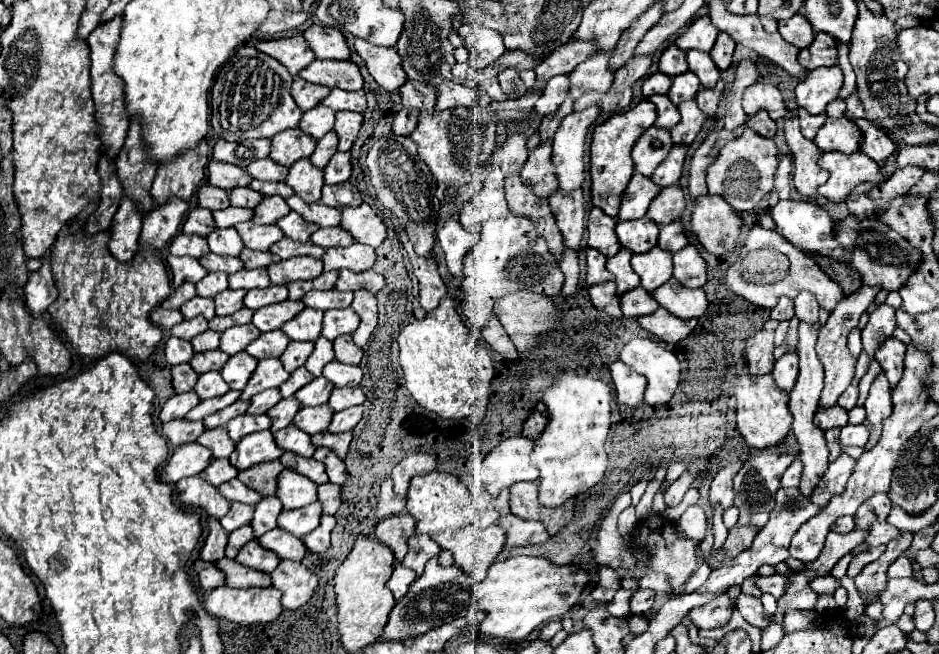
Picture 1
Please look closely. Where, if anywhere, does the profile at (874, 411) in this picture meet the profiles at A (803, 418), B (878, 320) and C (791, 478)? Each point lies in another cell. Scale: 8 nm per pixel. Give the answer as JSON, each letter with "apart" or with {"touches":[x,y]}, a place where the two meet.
{"A":"apart","B":"apart","C":"apart"}

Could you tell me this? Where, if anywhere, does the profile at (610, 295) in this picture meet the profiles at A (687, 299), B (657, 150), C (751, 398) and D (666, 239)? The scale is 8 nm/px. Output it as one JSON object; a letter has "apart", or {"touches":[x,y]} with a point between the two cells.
{"A":"apart","B":"apart","C":"apart","D":"apart"}

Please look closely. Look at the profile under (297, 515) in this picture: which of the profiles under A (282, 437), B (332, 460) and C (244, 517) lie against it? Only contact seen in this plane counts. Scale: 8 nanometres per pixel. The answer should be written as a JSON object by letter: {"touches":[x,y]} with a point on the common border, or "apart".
{"A":"apart","B":"apart","C":"apart"}

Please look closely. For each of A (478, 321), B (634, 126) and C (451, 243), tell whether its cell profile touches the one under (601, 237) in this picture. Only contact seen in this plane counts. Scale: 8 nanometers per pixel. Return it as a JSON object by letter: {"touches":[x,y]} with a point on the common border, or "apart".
{"A":"apart","B":{"touches":[605,212]},"C":"apart"}

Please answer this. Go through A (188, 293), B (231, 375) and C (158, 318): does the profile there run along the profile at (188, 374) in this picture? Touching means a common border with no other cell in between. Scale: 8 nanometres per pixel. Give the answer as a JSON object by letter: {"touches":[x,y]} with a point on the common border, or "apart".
{"A":"apart","B":"apart","C":"apart"}

